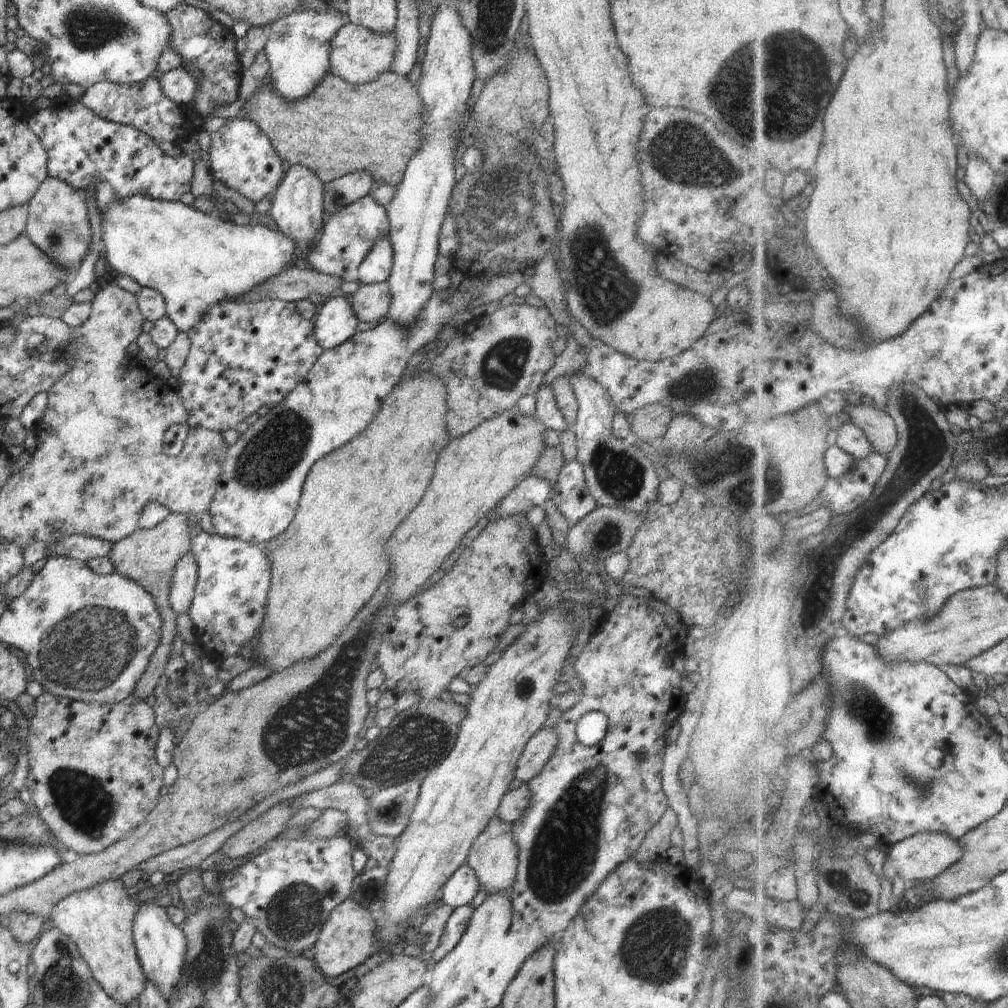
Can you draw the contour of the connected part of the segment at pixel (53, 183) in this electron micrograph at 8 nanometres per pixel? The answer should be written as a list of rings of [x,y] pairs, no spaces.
[[[46,177],[27,205],[28,218],[25,230],[27,237],[51,261],[68,269],[69,272],[70,270],[76,272],[90,248],[92,234],[84,192],[76,190],[60,179]]]

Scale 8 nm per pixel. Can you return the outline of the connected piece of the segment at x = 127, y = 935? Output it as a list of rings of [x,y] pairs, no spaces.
[[[114,879],[68,895],[57,902],[50,916],[56,928],[76,943],[104,992],[121,1005],[138,1000],[145,989],[146,978],[133,939],[133,922],[141,904],[130,897],[122,880]]]

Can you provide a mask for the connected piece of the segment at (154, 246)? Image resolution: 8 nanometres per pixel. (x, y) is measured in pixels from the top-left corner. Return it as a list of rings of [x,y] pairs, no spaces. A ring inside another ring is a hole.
[[[132,195],[125,199],[116,199],[112,203],[106,204],[101,215],[102,232],[102,255],[105,256],[110,271],[117,276],[130,276],[142,287],[150,287],[157,290],[165,300],[165,309],[167,317],[174,323],[174,326],[180,333],[187,333],[201,318],[208,312],[208,309],[215,304],[232,301],[238,297],[244,296],[256,285],[278,276],[287,266],[294,263],[295,242],[280,231],[274,231],[262,223],[249,223],[247,225],[238,225],[232,221],[226,221],[220,218],[217,213],[208,214],[196,210],[191,205],[185,205],[181,201],[161,201],[150,198],[146,195]]]

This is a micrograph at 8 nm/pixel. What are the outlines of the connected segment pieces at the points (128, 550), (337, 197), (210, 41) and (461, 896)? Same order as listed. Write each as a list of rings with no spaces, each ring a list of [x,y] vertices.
[[[170,513],[166,520],[151,529],[136,529],[130,536],[119,540],[112,545],[108,557],[114,565],[115,572],[123,577],[140,583],[156,601],[162,619],[162,636],[159,647],[151,656],[148,668],[144,671],[143,677],[135,684],[133,694],[141,699],[153,694],[160,677],[164,674],[164,668],[171,656],[172,641],[177,634],[176,614],[170,606],[169,596],[172,582],[172,575],[177,562],[186,554],[191,552],[191,520],[189,515]]]
[[[369,172],[348,173],[343,177],[323,183],[324,211],[330,214],[348,206],[371,191],[374,180]]]
[[[193,2],[180,3],[165,13],[171,28],[168,48],[182,59],[183,66],[195,76],[197,84],[195,97],[189,108],[203,121],[215,116],[217,107],[232,104],[238,98],[242,70],[241,57],[236,52],[236,38],[232,29],[225,27],[205,13]]]
[[[464,864],[443,884],[439,901],[450,908],[475,904],[482,896],[482,886],[475,872]]]

